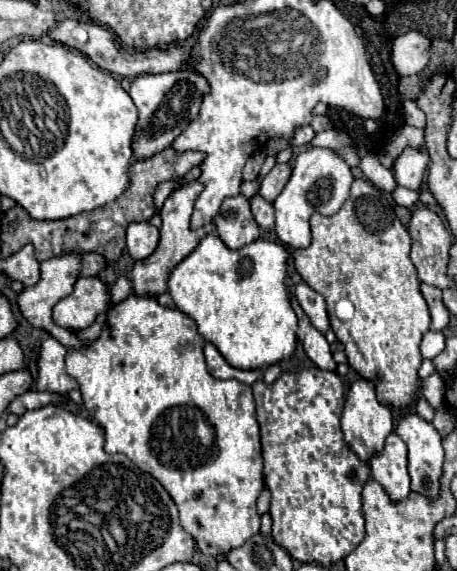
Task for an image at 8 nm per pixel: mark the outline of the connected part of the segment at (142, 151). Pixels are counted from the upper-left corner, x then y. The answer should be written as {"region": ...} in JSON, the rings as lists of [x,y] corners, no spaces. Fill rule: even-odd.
{"region":[[[178,71],[178,73],[158,73],[158,75],[138,75],[130,87],[130,97],[138,107],[140,119],[136,127],[134,155],[136,159],[152,157],[168,147],[200,113],[202,97],[210,93],[208,81],[200,73]]]}

